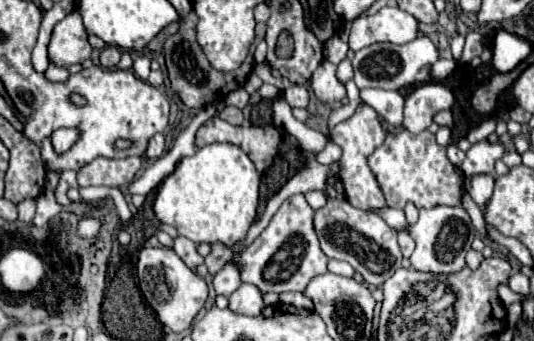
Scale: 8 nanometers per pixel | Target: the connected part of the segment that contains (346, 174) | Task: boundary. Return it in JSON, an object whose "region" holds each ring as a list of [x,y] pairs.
{"region":[[[360,102],[356,112],[346,120],[340,122],[338,126],[334,126],[330,130],[330,140],[336,142],[342,148],[342,158],[340,158],[340,180],[344,184],[346,190],[346,198],[352,206],[360,208],[360,210],[372,210],[372,208],[380,208],[384,206],[384,194],[374,178],[374,174],[368,170],[366,158],[368,154],[372,154],[374,148],[378,148],[386,138],[386,132],[382,128],[382,124],[378,122],[376,110],[372,110],[368,104]]]}

